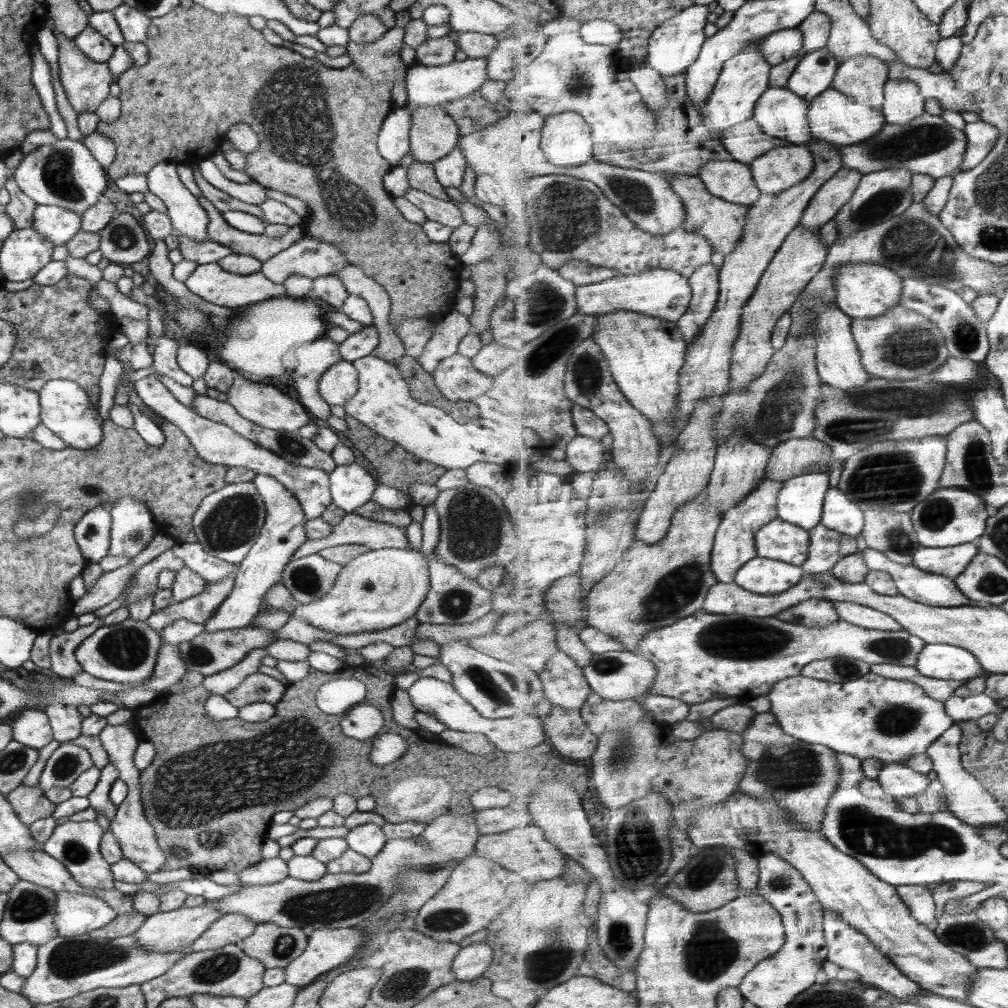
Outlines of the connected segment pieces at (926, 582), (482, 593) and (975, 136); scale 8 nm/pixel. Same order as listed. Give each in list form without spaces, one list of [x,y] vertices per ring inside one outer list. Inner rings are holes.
[[[865,548],[863,551],[863,557],[866,564],[871,570],[883,570],[888,571],[897,581],[897,585],[901,594],[909,596],[917,601],[922,601],[924,604],[938,605],[938,606],[958,606],[958,605],[974,605],[979,604],[974,601],[967,594],[964,594],[959,589],[958,583],[955,578],[946,576],[944,574],[936,574],[928,572],[918,568],[918,565],[903,565],[895,560],[892,560],[885,552],[876,550],[874,548]]]
[[[433,505],[425,506],[425,515],[420,523],[423,539],[419,551],[428,561],[430,590],[415,614],[418,623],[469,624],[489,614],[492,611],[492,591],[486,590],[474,578],[464,576],[455,566],[444,564],[441,558],[437,558],[435,548],[441,534],[439,516]]]
[[[982,120],[967,123],[964,131],[968,137],[969,152],[967,152],[962,171],[969,171],[974,170],[988,158],[998,145],[1002,131],[995,124]]]

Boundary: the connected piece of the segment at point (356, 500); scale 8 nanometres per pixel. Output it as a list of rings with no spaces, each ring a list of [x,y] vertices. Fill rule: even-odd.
[[[355,462],[352,464],[345,464],[344,466],[336,464],[334,470],[332,470],[328,476],[331,502],[338,506],[338,508],[341,508],[345,513],[354,513],[359,506],[362,506],[371,500],[374,489],[376,489],[376,484],[378,484],[378,481],[374,478],[372,472],[366,471]]]

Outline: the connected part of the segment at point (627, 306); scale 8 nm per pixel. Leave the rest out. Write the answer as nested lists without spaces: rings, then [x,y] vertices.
[[[657,268],[640,274],[622,275],[618,276],[618,278],[605,280],[604,282],[579,286],[577,299],[580,312],[589,315],[605,315],[619,310],[627,310],[647,313],[657,320],[668,319],[671,321],[679,321],[690,310],[690,307],[693,306],[693,284],[688,276],[674,269]]]

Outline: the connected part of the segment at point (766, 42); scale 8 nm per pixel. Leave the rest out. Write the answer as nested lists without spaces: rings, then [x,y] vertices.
[[[798,27],[786,29],[768,36],[759,42],[759,46],[770,64],[778,66],[801,56],[804,50],[804,32]]]

